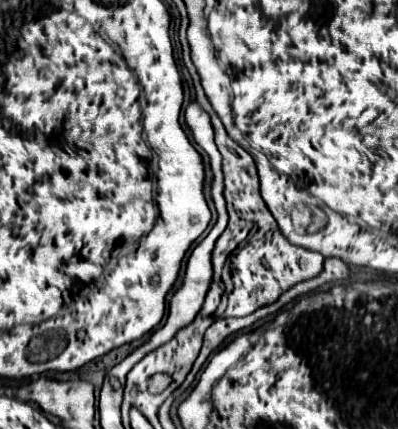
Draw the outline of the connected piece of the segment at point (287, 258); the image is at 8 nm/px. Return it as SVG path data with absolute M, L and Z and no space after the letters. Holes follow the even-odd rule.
M197 83L197 103L211 115L211 123L215 129L215 143L219 153L223 155L223 175L225 175L225 199L227 199L227 209L231 221L249 221L249 241L247 245L235 255L235 265L231 265L233 273L233 291L229 295L229 305L225 315L227 317L243 317L253 313L255 309L273 303L281 293L285 293L291 285L311 279L321 271L323 259L321 253L313 253L309 249L301 249L299 245L291 245L285 241L281 235L275 217L267 209L261 193L259 193L259 177L255 163L251 155L239 147L225 131L221 119L209 105L201 85ZM245 255L255 255L255 257L245 257Z

